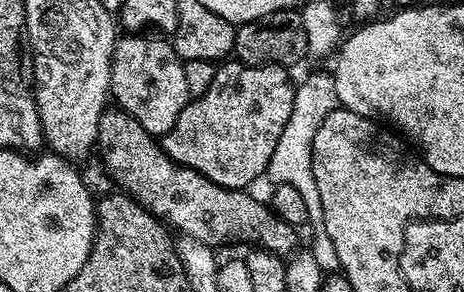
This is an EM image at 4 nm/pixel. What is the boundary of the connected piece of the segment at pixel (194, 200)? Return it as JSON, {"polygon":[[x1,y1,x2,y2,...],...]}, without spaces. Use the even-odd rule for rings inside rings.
{"polygon":[[110,107,103,112,98,120,97,152,102,152,104,160,110,164,112,172,118,176,118,181,123,190,133,197,140,205,153,211,163,222,175,225,185,236,196,239,200,243,211,247,226,245,229,241,247,241,250,247,265,249,267,253,275,253,277,257,289,259,294,256,299,248,298,233,295,226,290,225,284,219,280,219,269,204,261,205,250,191,241,189,225,189,212,179,200,175,183,165,177,165,170,156,162,150,161,144,136,119,132,119,117,107]]}

